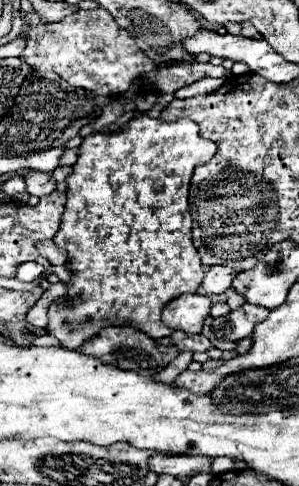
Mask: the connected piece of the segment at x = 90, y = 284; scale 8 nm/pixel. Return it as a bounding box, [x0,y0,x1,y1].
[46,115,216,349]

